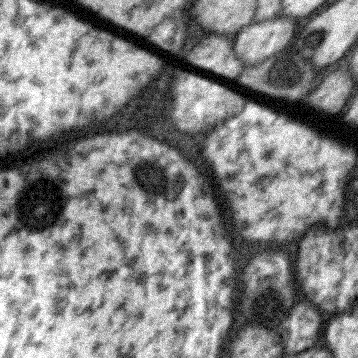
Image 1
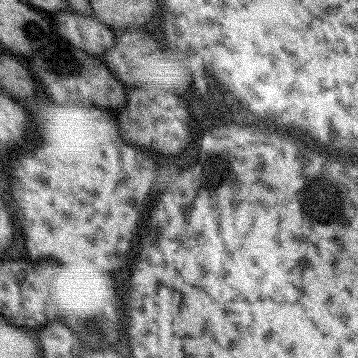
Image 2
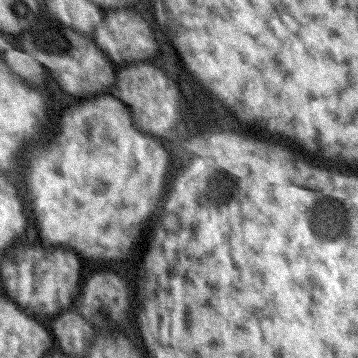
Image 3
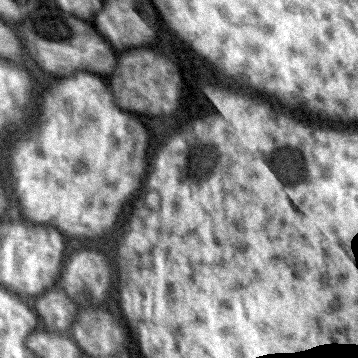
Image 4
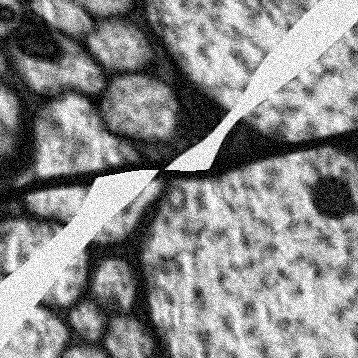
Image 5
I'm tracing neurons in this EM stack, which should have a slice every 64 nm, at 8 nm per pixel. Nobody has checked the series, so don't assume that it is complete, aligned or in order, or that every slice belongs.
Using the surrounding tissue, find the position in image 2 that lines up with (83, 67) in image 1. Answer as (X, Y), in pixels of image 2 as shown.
(283, 72)

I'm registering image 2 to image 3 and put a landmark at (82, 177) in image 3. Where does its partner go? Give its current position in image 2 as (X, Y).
(70, 187)

